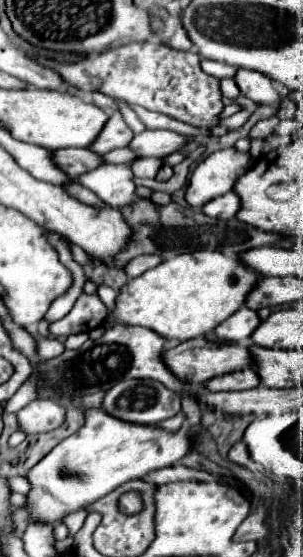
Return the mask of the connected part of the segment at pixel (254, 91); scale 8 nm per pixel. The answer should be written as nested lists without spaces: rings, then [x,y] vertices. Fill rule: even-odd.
[[[239,69],[235,75],[235,83],[247,99],[259,105],[277,105],[277,101],[281,101],[279,93],[271,85],[271,79],[265,77],[263,73],[251,69]]]

